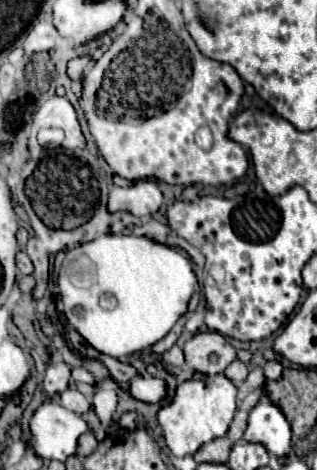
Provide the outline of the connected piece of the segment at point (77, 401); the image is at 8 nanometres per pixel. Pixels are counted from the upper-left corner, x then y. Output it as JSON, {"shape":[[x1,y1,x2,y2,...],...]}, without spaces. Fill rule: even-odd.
{"shape":[[68,387,64,393,60,393,60,397,62,397,62,405,66,409,74,411,74,413,82,415,82,413,86,413,90,409,90,401,80,391,76,391,76,389]]}

